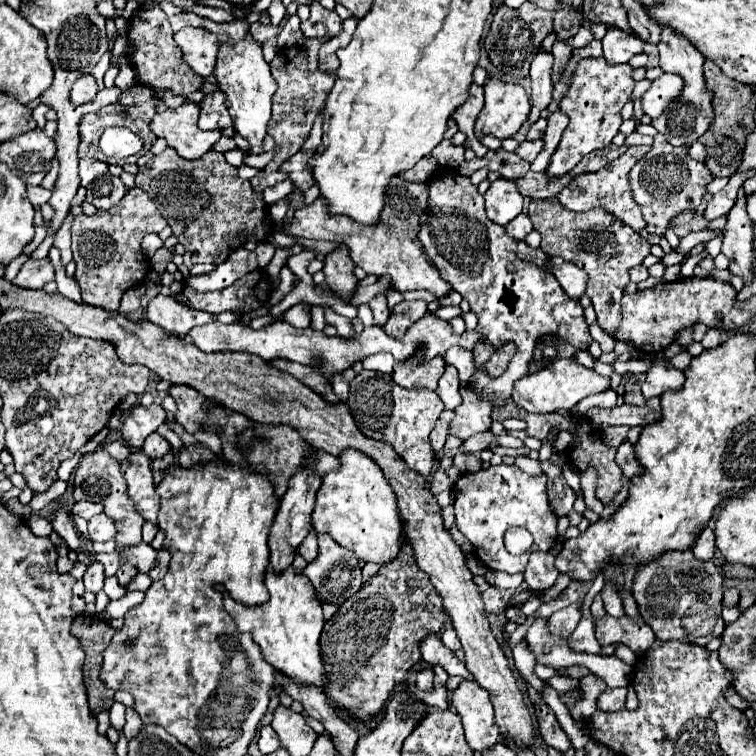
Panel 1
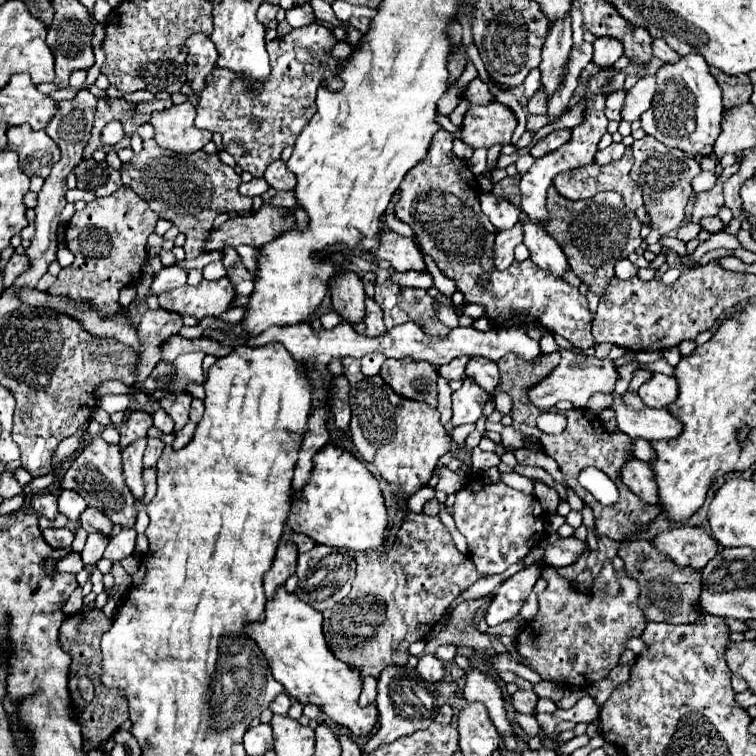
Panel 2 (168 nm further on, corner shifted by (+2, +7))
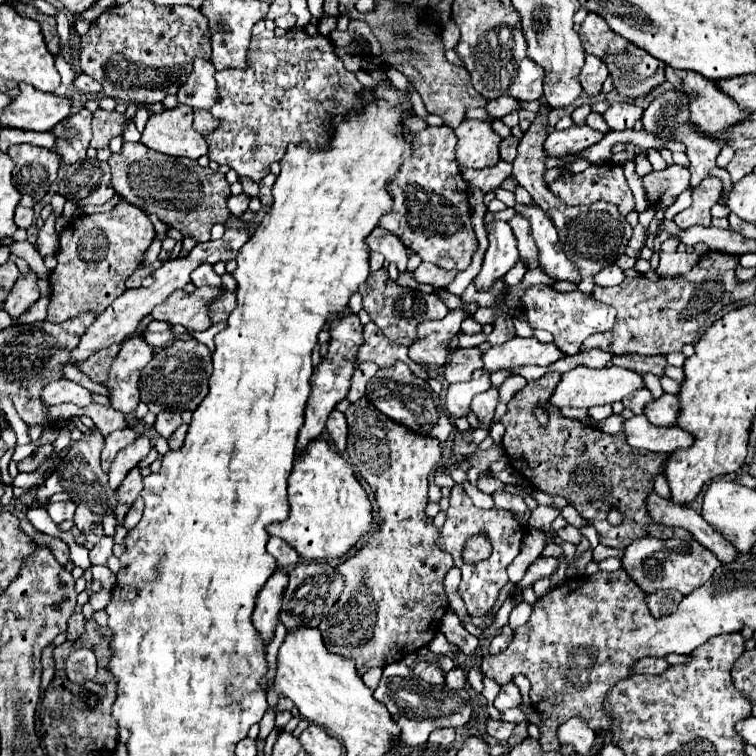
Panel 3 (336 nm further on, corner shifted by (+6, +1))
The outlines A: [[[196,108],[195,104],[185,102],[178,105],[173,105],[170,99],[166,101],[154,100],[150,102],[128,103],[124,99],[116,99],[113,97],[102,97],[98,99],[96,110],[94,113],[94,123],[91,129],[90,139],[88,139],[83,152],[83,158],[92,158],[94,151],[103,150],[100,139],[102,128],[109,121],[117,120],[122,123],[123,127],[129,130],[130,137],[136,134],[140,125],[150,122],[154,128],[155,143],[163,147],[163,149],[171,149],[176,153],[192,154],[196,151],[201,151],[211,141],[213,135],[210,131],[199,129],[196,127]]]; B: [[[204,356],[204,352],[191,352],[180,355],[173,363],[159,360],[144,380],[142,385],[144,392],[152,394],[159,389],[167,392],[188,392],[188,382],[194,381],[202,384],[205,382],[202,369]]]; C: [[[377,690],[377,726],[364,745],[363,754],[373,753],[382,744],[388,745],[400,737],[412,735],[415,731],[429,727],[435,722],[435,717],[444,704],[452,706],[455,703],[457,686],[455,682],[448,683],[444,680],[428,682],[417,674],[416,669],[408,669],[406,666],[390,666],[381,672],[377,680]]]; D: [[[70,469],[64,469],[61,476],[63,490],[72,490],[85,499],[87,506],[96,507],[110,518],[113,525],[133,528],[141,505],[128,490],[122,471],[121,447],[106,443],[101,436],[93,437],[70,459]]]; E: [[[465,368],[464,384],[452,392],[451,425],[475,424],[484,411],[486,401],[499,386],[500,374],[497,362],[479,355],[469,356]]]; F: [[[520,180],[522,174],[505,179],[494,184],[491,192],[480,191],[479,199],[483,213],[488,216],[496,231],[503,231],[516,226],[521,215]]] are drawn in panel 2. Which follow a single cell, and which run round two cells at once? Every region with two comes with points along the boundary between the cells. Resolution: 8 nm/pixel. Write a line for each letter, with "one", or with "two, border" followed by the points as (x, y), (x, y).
A: two, border (172, 105), (165, 109), (156, 109), (150, 115), (150, 121)
B: one
C: one
D: one
E: two, border (465, 377), (473, 378), (491, 394)
F: two, border (490, 192), (506, 198), (518, 207)

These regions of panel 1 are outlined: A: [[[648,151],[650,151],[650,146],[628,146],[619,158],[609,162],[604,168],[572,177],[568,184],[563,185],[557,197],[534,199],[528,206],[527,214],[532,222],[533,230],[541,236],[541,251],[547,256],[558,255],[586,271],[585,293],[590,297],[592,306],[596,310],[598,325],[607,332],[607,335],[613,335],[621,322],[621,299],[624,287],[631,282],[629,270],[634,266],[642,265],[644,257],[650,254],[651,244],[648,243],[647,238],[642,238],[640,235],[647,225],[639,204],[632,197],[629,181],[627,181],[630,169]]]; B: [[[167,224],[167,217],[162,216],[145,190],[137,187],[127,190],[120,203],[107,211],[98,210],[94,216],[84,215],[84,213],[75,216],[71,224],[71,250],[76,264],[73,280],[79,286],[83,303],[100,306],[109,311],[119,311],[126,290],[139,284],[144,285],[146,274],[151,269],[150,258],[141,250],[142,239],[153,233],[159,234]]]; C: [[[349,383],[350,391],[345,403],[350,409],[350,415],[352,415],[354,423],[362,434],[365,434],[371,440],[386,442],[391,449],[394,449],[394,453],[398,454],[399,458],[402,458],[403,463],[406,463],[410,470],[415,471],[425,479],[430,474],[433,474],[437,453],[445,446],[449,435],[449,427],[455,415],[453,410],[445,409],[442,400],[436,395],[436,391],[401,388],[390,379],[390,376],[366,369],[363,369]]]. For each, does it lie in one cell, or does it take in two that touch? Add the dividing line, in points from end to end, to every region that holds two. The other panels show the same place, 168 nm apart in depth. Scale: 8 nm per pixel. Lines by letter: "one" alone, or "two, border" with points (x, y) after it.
A: two, border (557, 196), (557, 199), (572, 211), (585, 211), (601, 205), (639, 233)
B: one
C: two, border (444, 408), (439, 413), (428, 437), (430, 445), (436, 453)

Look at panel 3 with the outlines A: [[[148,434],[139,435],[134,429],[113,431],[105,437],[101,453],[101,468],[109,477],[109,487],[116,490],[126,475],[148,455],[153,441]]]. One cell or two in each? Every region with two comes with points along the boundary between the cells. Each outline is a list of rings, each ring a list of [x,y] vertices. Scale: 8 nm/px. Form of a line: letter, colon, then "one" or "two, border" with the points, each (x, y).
A: two, border (139, 436), (126, 444), (115, 455), (107, 473)

